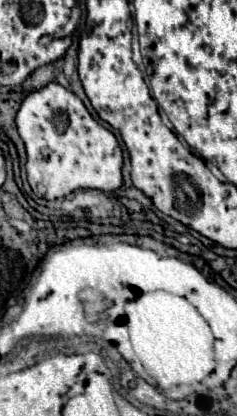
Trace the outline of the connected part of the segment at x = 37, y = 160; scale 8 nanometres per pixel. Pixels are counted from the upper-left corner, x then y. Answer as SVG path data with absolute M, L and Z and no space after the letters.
M58 83L30 93L18 115L18 133L26 145L26 173L32 191L44 199L60 199L76 189L116 191L122 187L122 149L114 133L102 127L84 103Z

